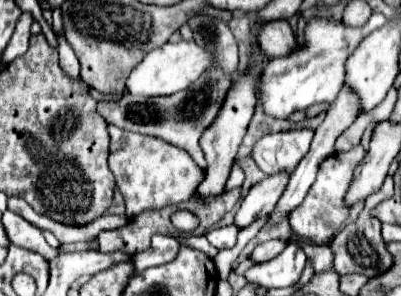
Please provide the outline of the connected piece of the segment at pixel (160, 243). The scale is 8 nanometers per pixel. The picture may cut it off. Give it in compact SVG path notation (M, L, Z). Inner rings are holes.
M154 235L152 237L152 247L142 251L142 253L134 253L132 255L132 265L134 265L134 273L142 273L148 267L156 267L162 263L168 263L176 257L180 243L174 237L168 235Z

